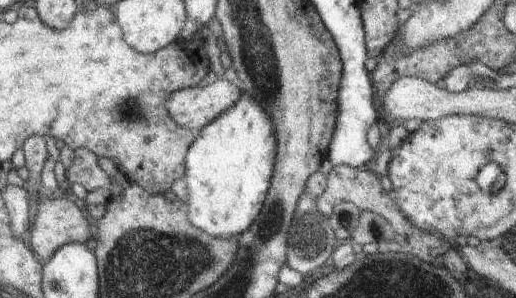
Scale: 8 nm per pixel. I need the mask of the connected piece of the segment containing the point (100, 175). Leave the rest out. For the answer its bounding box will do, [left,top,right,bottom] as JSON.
[65,148,112,192]

